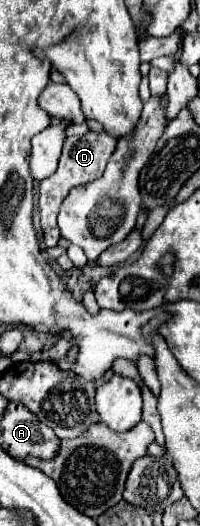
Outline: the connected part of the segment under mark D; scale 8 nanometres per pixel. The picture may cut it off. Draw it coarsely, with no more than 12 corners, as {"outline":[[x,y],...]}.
{"outline":[[89,131],[65,139],[57,171],[39,185],[45,247],[75,185],[105,171],[117,141]]}

